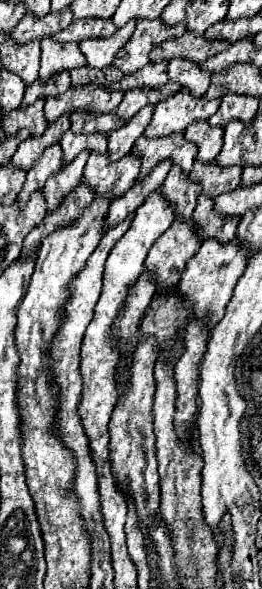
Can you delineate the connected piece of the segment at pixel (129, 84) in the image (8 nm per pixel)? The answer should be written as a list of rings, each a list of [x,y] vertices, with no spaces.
[[[158,62],[158,64],[148,64],[142,70],[138,70],[136,74],[124,76],[120,82],[114,82],[110,86],[110,90],[130,90],[130,88],[158,88],[164,86],[168,82],[168,74],[166,74],[166,66],[168,62]]]

